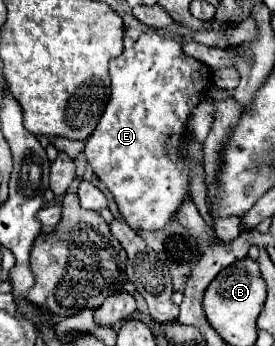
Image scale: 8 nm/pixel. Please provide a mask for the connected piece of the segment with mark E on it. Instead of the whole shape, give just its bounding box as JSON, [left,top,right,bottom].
[85,30,211,230]

